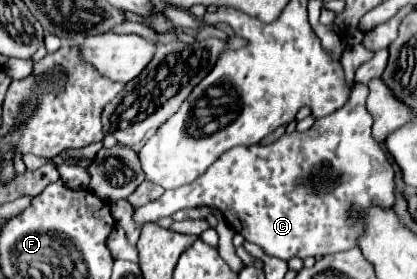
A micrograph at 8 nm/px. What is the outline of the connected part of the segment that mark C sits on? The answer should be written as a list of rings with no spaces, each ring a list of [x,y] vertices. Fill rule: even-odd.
[[[354,84],[350,100],[344,108],[316,118],[310,130],[298,134],[284,134],[270,146],[236,146],[222,154],[198,180],[186,184],[186,188],[166,190],[158,200],[140,206],[134,214],[138,224],[156,222],[158,218],[172,216],[182,208],[196,208],[196,206],[218,206],[230,224],[230,228],[244,236],[244,240],[258,244],[266,254],[278,256],[282,260],[290,260],[292,256],[308,258],[318,254],[334,254],[344,252],[356,246],[356,238],[360,236],[362,228],[358,224],[350,224],[346,220],[346,210],[352,206],[356,208],[370,208],[382,206],[392,208],[396,202],[396,182],[394,182],[394,166],[380,148],[380,144],[372,138],[370,126],[372,116],[366,110],[366,84]]]

